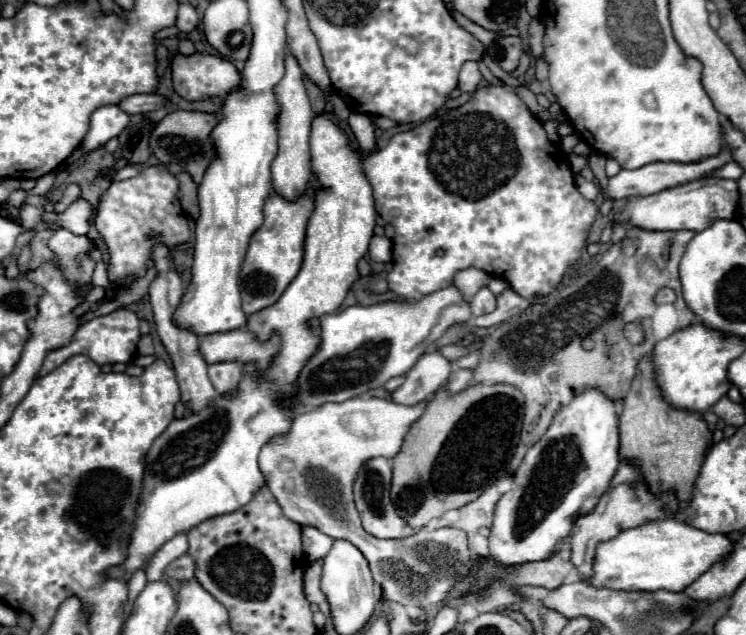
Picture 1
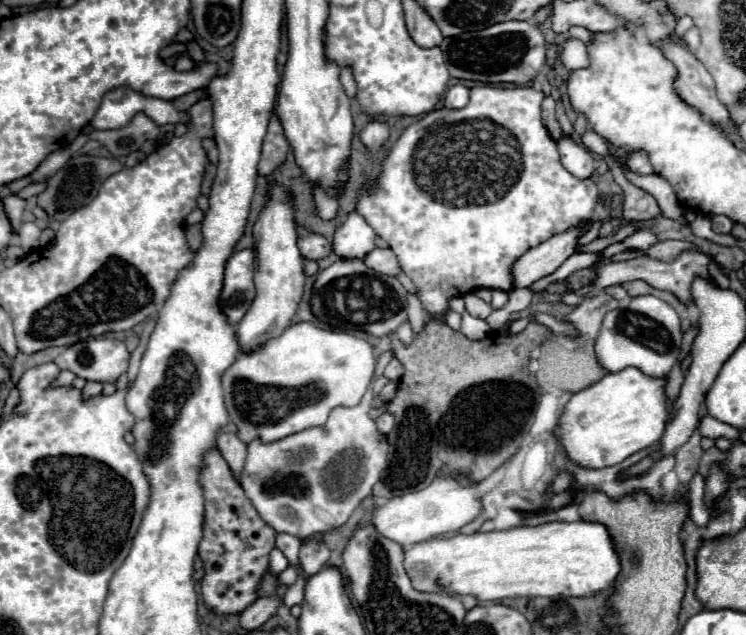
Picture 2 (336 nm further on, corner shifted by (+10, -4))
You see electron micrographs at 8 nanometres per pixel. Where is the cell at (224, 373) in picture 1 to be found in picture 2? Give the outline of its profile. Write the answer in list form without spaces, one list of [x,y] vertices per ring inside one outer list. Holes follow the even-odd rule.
[[[220,432],[216,444],[218,444],[222,456],[226,458],[226,462],[230,464],[234,476],[240,478],[240,470],[244,466],[244,458],[246,458],[246,444],[240,440],[240,436],[236,432]]]

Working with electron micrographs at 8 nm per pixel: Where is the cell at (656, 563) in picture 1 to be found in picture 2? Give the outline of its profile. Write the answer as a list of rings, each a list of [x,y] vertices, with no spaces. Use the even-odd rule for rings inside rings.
[[[550,522],[542,526],[520,526],[502,532],[476,532],[470,536],[456,534],[452,538],[432,538],[406,550],[406,572],[414,588],[420,592],[446,590],[448,594],[472,594],[482,602],[504,598],[590,598],[614,588],[622,570],[616,542],[608,528],[600,522]]]

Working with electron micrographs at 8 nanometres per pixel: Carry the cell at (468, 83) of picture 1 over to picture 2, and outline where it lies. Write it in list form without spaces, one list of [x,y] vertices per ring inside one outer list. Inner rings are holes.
[[[462,84],[452,86],[444,96],[444,106],[446,108],[464,108],[468,102],[470,102],[470,90]]]

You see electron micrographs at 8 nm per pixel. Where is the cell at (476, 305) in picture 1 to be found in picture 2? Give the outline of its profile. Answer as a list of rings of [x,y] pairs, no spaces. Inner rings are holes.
[[[466,294],[466,296],[464,296],[464,302],[466,302],[466,310],[468,310],[474,318],[488,318],[490,312],[494,310],[490,304],[486,304],[484,300],[476,298],[474,294]]]

